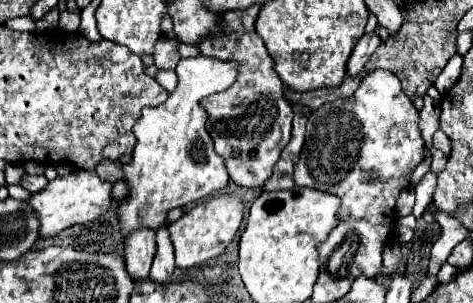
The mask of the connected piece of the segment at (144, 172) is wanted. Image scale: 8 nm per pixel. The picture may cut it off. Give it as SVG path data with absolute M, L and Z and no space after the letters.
M205 56L181 58L175 72L179 76L175 92L169 94L165 104L145 108L133 128L137 146L131 164L123 166L127 196L117 208L123 238L141 228L159 230L167 224L167 212L171 208L203 200L213 192L225 190L229 184L225 162L215 154L213 140L205 130L207 112L199 106L199 100L223 92L235 82L235 62L211 60Z

